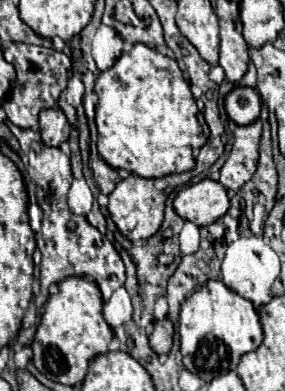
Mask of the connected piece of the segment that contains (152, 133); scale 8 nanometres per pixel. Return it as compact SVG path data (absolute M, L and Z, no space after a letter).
M133 44L133 48L123 52L109 70L99 74L95 80L95 94L99 98L95 106L95 122L99 130L97 148L99 156L109 166L123 168L141 178L163 178L195 168L193 154L207 142L209 126L203 118L203 112L195 104L189 82L183 78L177 60L163 56L145 44Z

